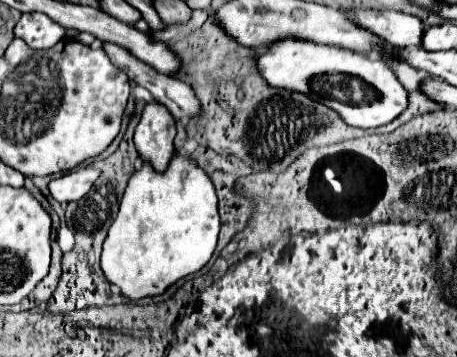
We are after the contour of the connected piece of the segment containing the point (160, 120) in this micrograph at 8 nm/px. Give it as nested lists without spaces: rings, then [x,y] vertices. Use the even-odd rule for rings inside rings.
[[[148,102],[134,132],[134,144],[144,162],[150,162],[156,170],[166,170],[174,154],[176,120],[170,110],[160,102]]]

